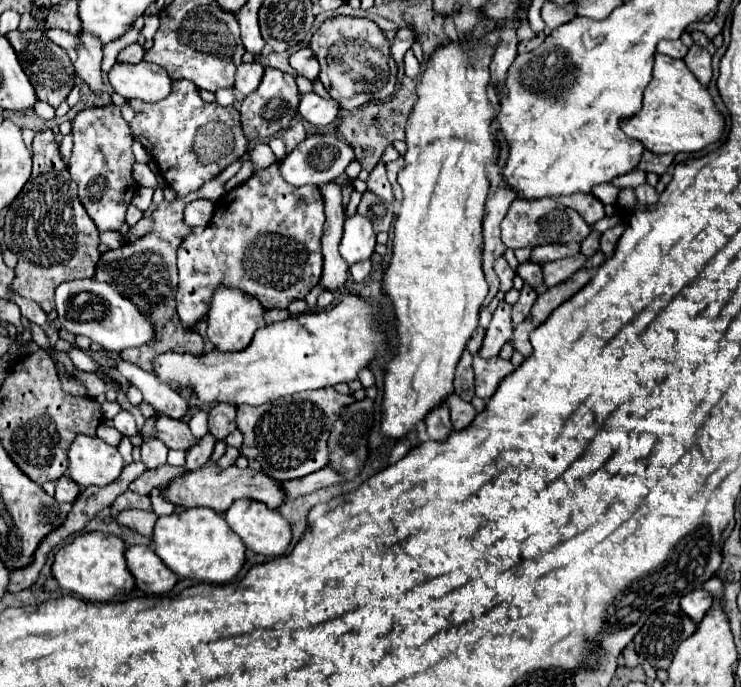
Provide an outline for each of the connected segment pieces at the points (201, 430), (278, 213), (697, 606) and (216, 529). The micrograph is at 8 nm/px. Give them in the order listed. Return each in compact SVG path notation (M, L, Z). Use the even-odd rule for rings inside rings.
M196 410L196 412L190 416L188 426L190 426L190 430L192 430L194 436L202 438L202 436L208 432L208 428L206 428L206 418L208 418L208 412L206 412L206 410Z
M272 164L264 170L256 170L254 176L248 178L242 186L226 192L216 202L214 216L210 222L214 224L208 224L204 232L188 234L178 248L180 282L176 292L176 308L182 324L188 330L194 330L194 326L202 318L206 318L212 296L220 286L238 288L258 298L266 310L272 310L272 308L288 308L290 302L302 300L320 282L322 262L324 262L322 258L324 202L320 198L320 190L316 186L300 186L300 188L290 186L280 176L278 164ZM302 198L306 198L306 204L300 204Z
M692 590L686 596L682 596L682 600L680 600L682 612L688 618L692 618L692 622L696 622L696 624L704 618L710 604L712 604L712 596L706 590Z
M190 508L182 514L160 516L154 526L154 552L158 558L178 576L192 578L198 582L226 584L230 582L244 564L244 542L228 528L222 514L208 508Z

